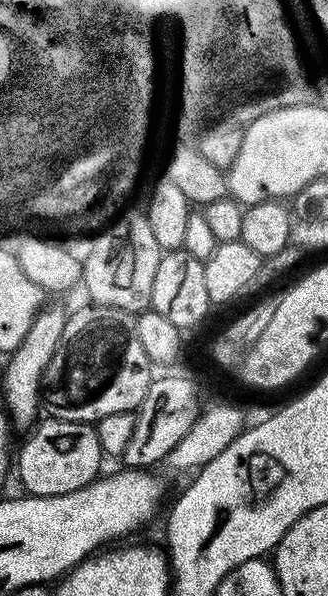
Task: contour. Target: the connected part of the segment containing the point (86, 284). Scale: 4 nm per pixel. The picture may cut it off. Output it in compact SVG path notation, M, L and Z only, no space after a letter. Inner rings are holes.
M148 215L125 216L115 221L90 242L89 253L83 256L83 288L89 291L88 299L124 312L146 311L153 303L155 270L159 270L162 255L163 249L155 242L155 230L151 230Z

